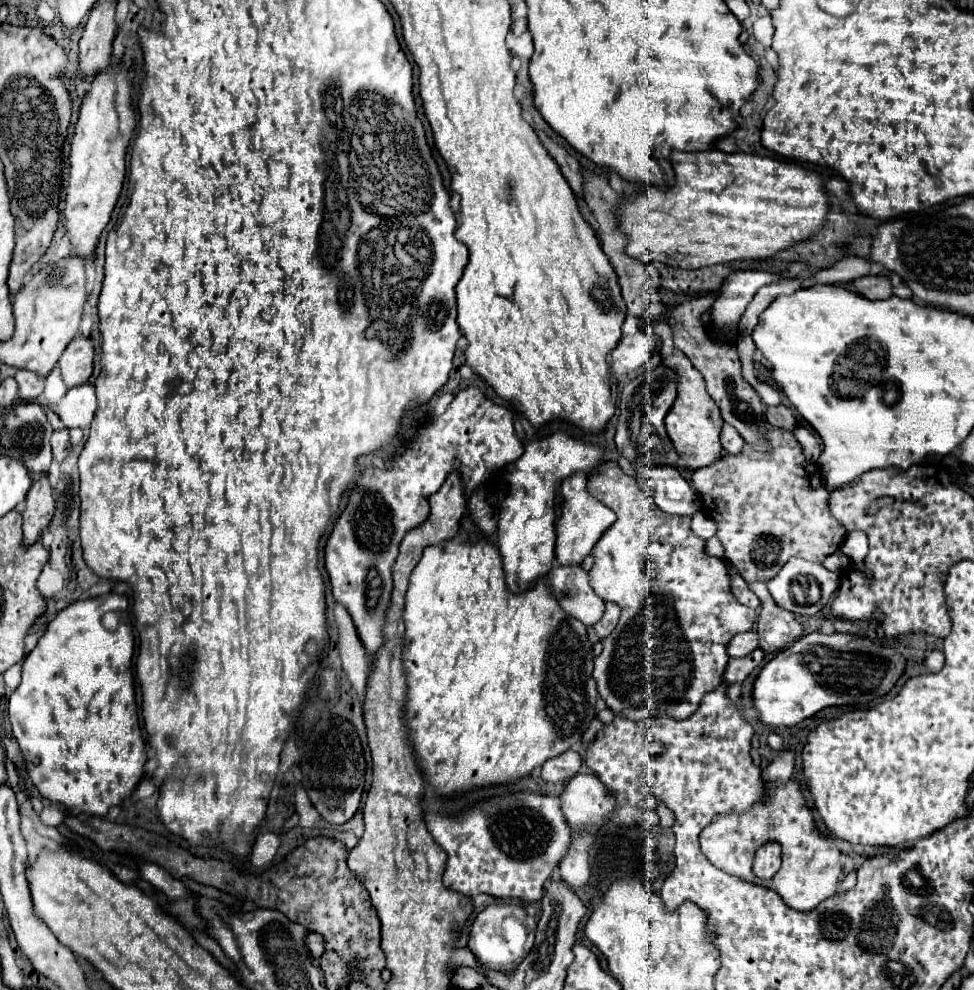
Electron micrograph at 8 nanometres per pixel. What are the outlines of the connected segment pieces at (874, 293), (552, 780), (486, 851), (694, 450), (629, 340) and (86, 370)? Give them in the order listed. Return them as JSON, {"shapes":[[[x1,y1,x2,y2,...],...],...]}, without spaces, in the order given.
{"shapes":[[[863,276,851,282,855,292,869,298,869,300,883,300,891,296,891,282,881,276]],[[567,750,557,758,551,758,543,764,541,778,549,784,561,784,573,778,581,768,581,756,575,750]],[[531,792,493,798,455,818,429,812,425,820,449,856,443,884,471,898,485,892,495,898,537,902,543,896,543,884,565,858,575,834,561,812,559,796]],[[665,322,661,324,663,330,661,330,661,358,663,358,663,364,669,366,675,374,677,374,677,398,675,398,675,404,671,406,667,418,665,418,665,426,667,426,667,434,669,438,673,440,673,446,681,458,681,468,687,468,687,470,697,470,697,468,705,468,709,466,711,462,715,462,717,458,723,456,723,446,719,442,719,434,721,434,721,414,719,414,719,408,717,404,713,402,713,398,707,394,705,390,705,382,701,380,701,374,691,366,689,358,677,350,673,346,673,332,671,332,671,326]],[[643,330,633,336,623,336,609,354,613,374,629,374,641,368,652,357,656,347,654,338]],[[79,336,67,346,67,350,59,360,61,376,67,388,75,388,89,382,93,374,93,356,95,352,89,338]]]}

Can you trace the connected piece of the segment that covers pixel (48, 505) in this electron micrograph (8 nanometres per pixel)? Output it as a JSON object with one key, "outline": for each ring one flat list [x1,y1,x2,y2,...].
{"outline":[[39,476,25,500,25,510,23,510,23,546,35,544,43,532,47,530,55,510,55,498,53,490,49,486,47,476]]}

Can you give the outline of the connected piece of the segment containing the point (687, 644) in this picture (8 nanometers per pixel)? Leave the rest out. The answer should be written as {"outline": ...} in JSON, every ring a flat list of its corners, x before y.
{"outline":[[603,462,597,470,593,470,589,474,589,480,587,480,587,490,591,496,595,496,597,500,601,500,605,506,609,506,615,514,617,514,617,520,613,522,613,526,609,530,605,530,605,536,601,536,593,548,593,568,589,570,589,582,591,582,591,588,595,590,595,594,599,594,605,602,615,602,619,608,621,608,621,618,619,618,619,624,617,628,613,630,613,634,609,634,607,638,601,640,603,644,603,652,595,658,595,670,593,670,593,678,597,682,597,690,601,694,601,698,605,700,605,704,615,712,615,714,623,714,631,720,647,720,647,718,661,718,661,716,671,716,671,718,687,718,689,714,693,714,701,702,701,698,715,690,719,684,723,684,723,674,725,674,725,666,729,662,729,656,727,656,727,642,725,640,731,640,737,632,747,632,753,628,753,622,757,618,755,610,743,606,737,602,737,598,731,594,731,576,727,572,727,568,723,566,721,560,713,558,713,556,707,556,705,550,703,550,703,544,705,540,695,536,691,532,691,518,689,516,673,516,673,514,665,514,657,508,657,504,653,502,653,498,649,494,645,494,641,490,641,486,637,484,635,478,623,474,623,470,619,468,617,462]]}

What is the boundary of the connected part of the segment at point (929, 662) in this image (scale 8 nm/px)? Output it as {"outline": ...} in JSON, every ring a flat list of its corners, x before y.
{"outline":[[933,650,927,658,925,658,925,666,931,670,931,672,939,672,943,668,943,662,945,662,945,656,941,650]]}

